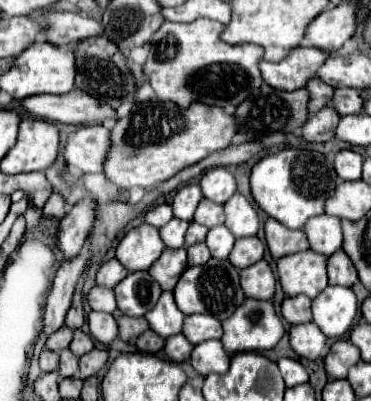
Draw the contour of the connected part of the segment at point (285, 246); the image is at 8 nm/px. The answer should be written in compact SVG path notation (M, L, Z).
M275 219L265 221L265 241L267 241L267 247L273 259L309 249L309 241L303 231L287 229L285 225L281 225Z

